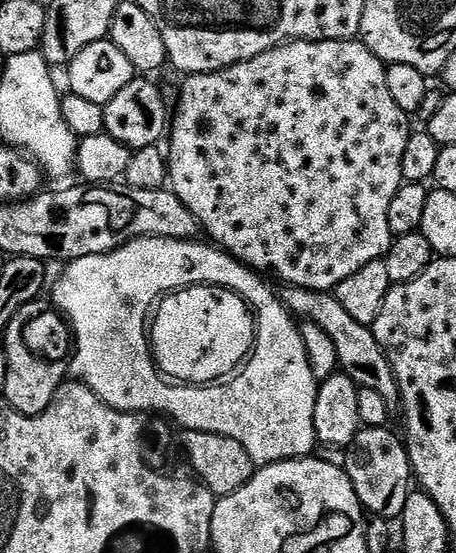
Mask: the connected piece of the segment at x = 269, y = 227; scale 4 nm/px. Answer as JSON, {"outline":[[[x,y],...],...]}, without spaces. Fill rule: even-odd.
{"outline":[[[354,39],[352,41],[286,41],[284,45],[277,45],[271,51],[263,51],[263,55],[255,55],[255,59],[247,59],[238,65],[221,69],[217,73],[194,73],[186,76],[182,80],[185,82],[181,85],[181,98],[177,101],[177,109],[175,105],[175,112],[171,117],[171,132],[167,137],[167,142],[169,141],[169,149],[167,145],[169,162],[168,184],[171,186],[171,192],[185,204],[190,218],[196,224],[198,221],[209,232],[210,238],[208,237],[208,240],[214,246],[220,247],[229,256],[237,258],[241,264],[249,266],[250,269],[256,271],[258,274],[266,275],[265,273],[274,273],[281,280],[281,283],[285,285],[314,289],[320,293],[328,293],[336,289],[339,283],[343,283],[343,279],[348,279],[349,276],[355,275],[355,271],[359,271],[359,267],[367,267],[367,263],[382,260],[387,250],[393,245],[394,236],[391,231],[391,223],[387,223],[387,211],[391,207],[391,199],[395,199],[395,191],[399,191],[399,187],[403,184],[401,176],[401,172],[403,171],[403,151],[407,151],[407,139],[411,132],[411,126],[409,126],[410,118],[399,107],[399,103],[395,103],[395,99],[391,99],[391,91],[387,91],[386,68],[386,62],[380,61],[367,48],[364,40],[361,39]]]}

